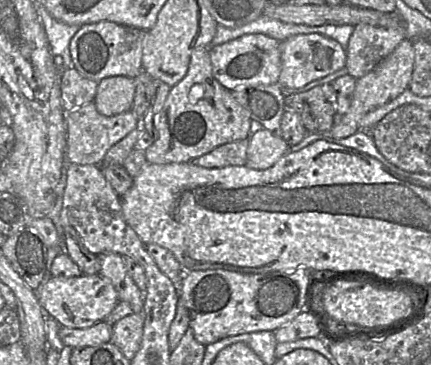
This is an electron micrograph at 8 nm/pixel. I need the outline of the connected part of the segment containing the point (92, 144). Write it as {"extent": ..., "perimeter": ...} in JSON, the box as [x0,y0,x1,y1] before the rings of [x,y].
{"extent":[65,101,141,165],"perimeter":[[[94,101],[65,113],[65,120],[65,160],[77,165],[100,165],[109,149],[135,130],[141,122],[131,110],[115,116],[104,116],[97,111]]]}

